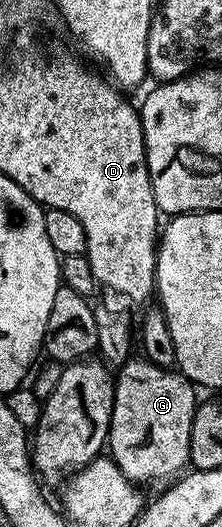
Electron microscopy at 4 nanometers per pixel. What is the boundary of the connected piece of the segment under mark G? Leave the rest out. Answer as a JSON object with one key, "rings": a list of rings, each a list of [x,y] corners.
{"rings":[[[139,355],[117,369],[114,383],[115,402],[106,443],[111,460],[136,483],[175,481],[191,460],[189,435],[197,408],[196,386],[174,368],[157,366]]]}

